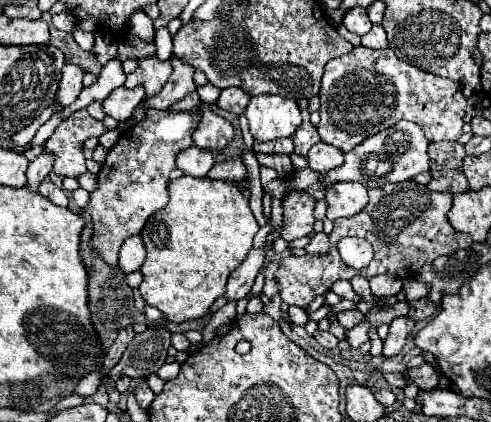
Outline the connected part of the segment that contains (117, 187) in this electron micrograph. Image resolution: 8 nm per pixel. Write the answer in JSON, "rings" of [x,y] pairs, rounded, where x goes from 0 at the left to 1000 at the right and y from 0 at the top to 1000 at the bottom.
{"rings":[[[389,258],[381,263],[316,263],[316,268],[299,268],[299,287],[287,287],[283,296],[263,301],[259,310],[246,315],[246,329],[238,334],[238,344],[218,363],[218,377],[198,415],[198,453],[185,457],[185,476],[177,486],[177,505],[185,509],[189,524],[189,562],[185,562],[185,590],[226,633],[238,628],[238,600],[246,576],[267,562],[279,557],[283,543],[291,543],[299,514],[308,514],[308,505],[332,495],[344,476],[340,467],[340,434],[344,434],[344,410],[360,396],[356,391],[356,372],[365,358],[381,353],[393,344],[393,310],[405,296],[405,258]]]}

